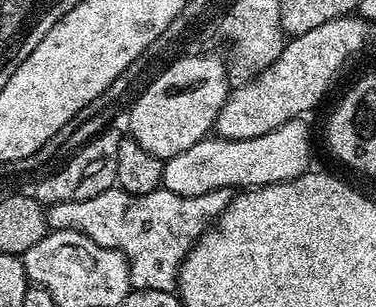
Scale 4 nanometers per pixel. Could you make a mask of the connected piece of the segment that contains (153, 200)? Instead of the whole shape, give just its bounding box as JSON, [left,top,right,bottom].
[46,187,232,291]

